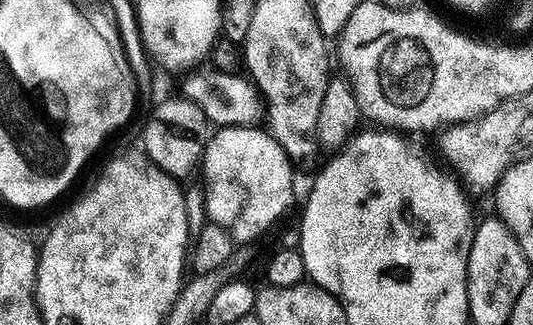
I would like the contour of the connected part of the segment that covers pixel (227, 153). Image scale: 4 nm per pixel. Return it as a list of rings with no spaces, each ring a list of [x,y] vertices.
[[[261,126],[218,127],[210,135],[199,165],[205,175],[205,214],[238,245],[249,246],[293,204],[293,168],[289,155]]]

